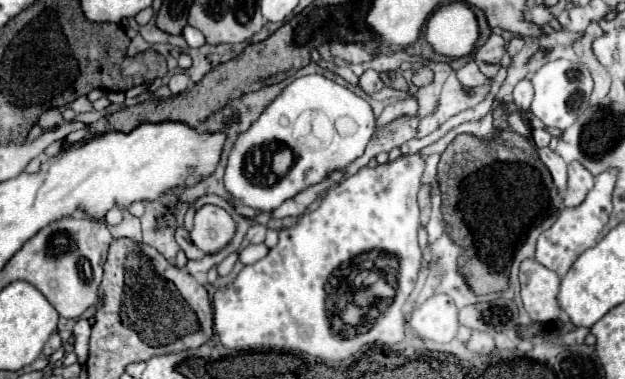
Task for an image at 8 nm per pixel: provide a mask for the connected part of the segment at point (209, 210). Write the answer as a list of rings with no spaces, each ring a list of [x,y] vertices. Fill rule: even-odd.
[[[206,204],[194,216],[194,228],[190,232],[192,242],[206,254],[214,254],[222,250],[234,236],[236,222],[232,216],[220,208]]]

